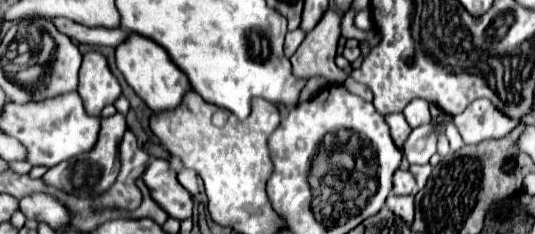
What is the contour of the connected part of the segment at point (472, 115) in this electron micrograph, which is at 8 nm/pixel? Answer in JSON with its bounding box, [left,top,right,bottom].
[453,98,519,144]

